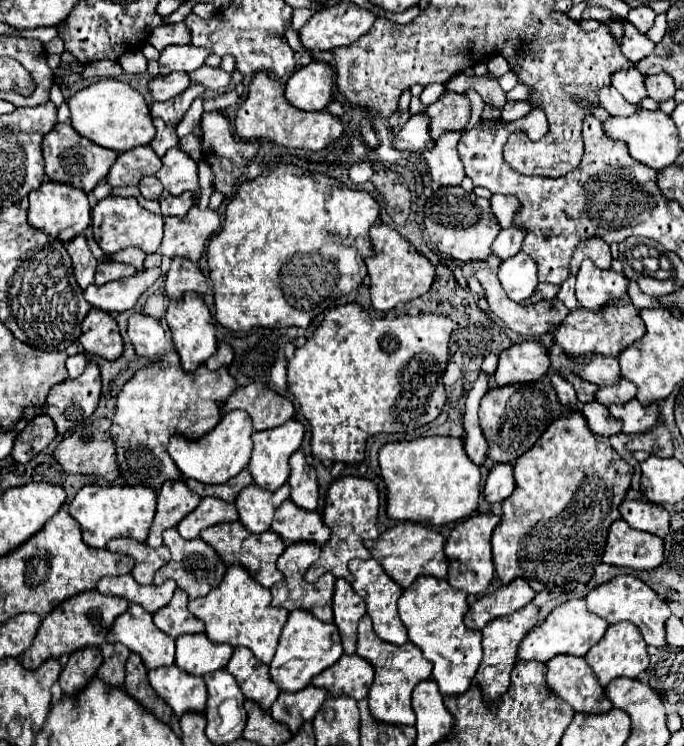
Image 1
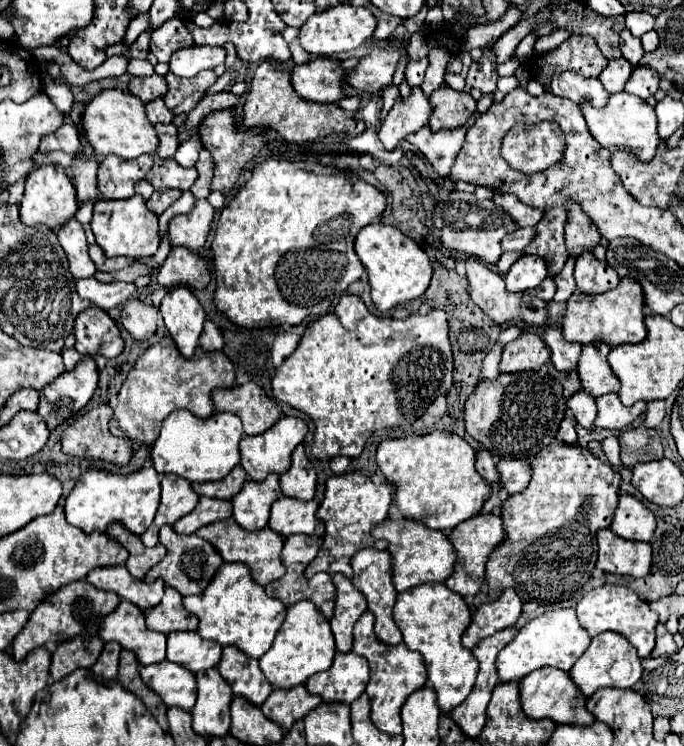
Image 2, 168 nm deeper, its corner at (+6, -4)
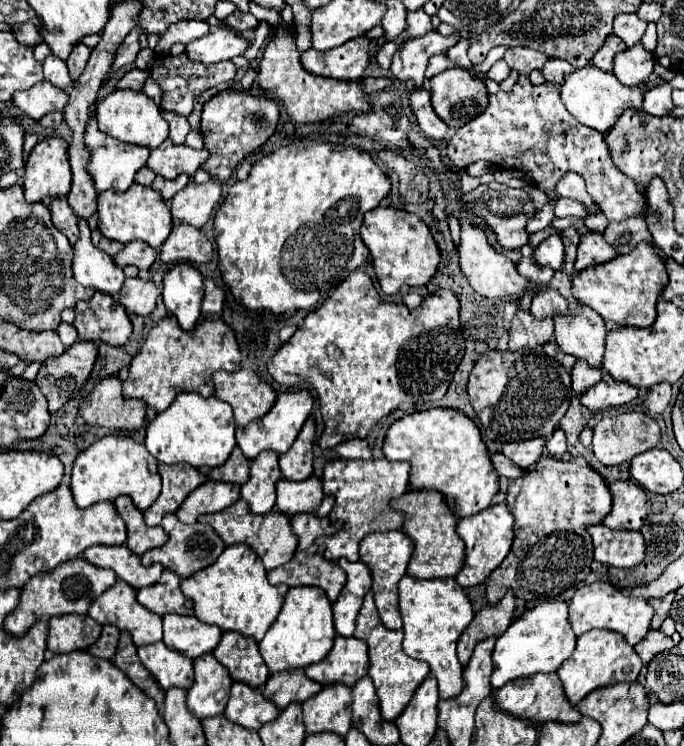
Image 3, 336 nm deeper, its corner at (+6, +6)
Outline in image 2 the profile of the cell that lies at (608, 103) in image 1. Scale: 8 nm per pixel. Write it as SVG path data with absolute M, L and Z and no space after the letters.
M574 72L558 74L554 82L550 82L550 92L562 98L568 98L576 104L588 102L594 108L604 108L608 104L608 92L598 82L598 78L582 78Z

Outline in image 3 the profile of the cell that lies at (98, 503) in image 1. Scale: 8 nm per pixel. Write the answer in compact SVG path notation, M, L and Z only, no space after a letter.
M116 434L102 436L78 454L72 468L72 494L80 508L88 508L102 500L114 502L120 494L128 494L138 510L146 510L160 494L158 462L142 442Z

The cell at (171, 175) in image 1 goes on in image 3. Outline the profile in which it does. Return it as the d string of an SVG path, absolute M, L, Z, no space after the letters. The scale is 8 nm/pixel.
M164 140L156 150L150 152L148 168L154 174L160 174L168 180L174 180L178 174L194 174L198 166L202 166L208 160L210 152L206 148L194 150L186 144L172 144L172 140Z

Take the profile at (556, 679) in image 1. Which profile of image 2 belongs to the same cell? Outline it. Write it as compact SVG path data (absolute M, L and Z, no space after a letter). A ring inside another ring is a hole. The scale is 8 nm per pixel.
M538 668L530 672L526 678L520 680L520 698L522 698L522 708L528 718L552 718L558 724L592 724L596 718L588 712L586 708L586 698L584 694L576 688L576 684L570 678L570 672L556 670L556 668ZM576 696L578 696L578 706L576 706Z

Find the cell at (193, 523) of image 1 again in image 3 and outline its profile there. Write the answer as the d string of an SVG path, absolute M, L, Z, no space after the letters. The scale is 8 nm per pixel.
M206 480L200 488L190 492L184 504L178 508L178 520L186 524L194 524L198 516L210 512L222 512L224 508L232 506L240 498L240 486L228 482L214 482Z

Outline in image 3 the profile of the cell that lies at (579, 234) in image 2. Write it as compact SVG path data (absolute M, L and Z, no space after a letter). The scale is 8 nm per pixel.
M566 172L566 174L558 180L558 184L556 184L556 196L574 198L574 200L586 204L592 214L598 212L596 202L590 200L590 196L588 196L588 192L586 192L586 186L584 186L582 176L578 176L578 174L574 174L574 172Z

